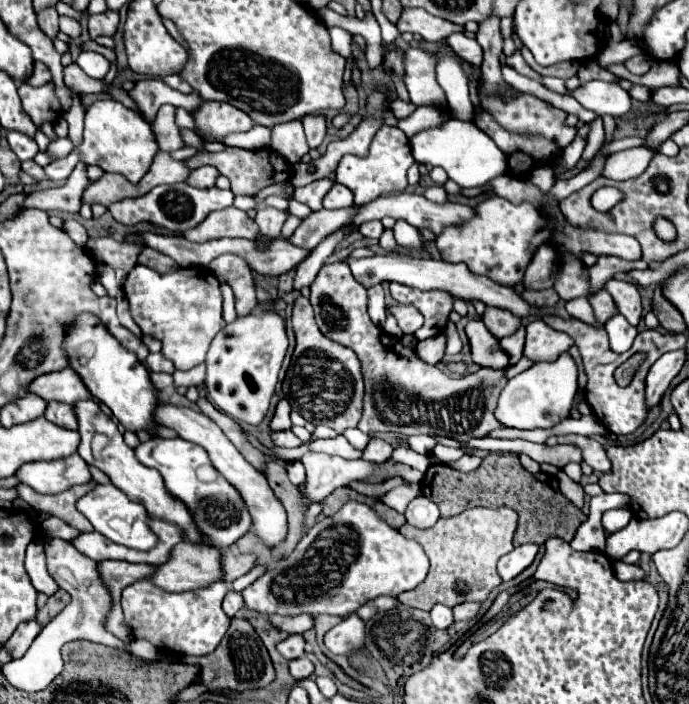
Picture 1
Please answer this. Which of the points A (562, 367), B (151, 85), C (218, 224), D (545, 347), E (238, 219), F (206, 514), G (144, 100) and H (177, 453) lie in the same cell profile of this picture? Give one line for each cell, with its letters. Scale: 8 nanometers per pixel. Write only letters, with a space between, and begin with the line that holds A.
A
B G
C E
D
F H

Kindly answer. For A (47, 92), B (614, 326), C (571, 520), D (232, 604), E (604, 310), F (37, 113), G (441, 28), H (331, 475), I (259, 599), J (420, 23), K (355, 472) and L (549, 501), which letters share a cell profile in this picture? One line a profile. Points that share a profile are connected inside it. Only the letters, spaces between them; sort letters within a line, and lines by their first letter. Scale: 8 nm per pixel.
A F
B
C L
D
E
G J
H K
I

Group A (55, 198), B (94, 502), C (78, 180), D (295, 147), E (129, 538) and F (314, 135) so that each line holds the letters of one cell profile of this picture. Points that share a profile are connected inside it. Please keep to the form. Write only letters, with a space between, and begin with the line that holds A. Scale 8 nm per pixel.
A C
B E
D
F

